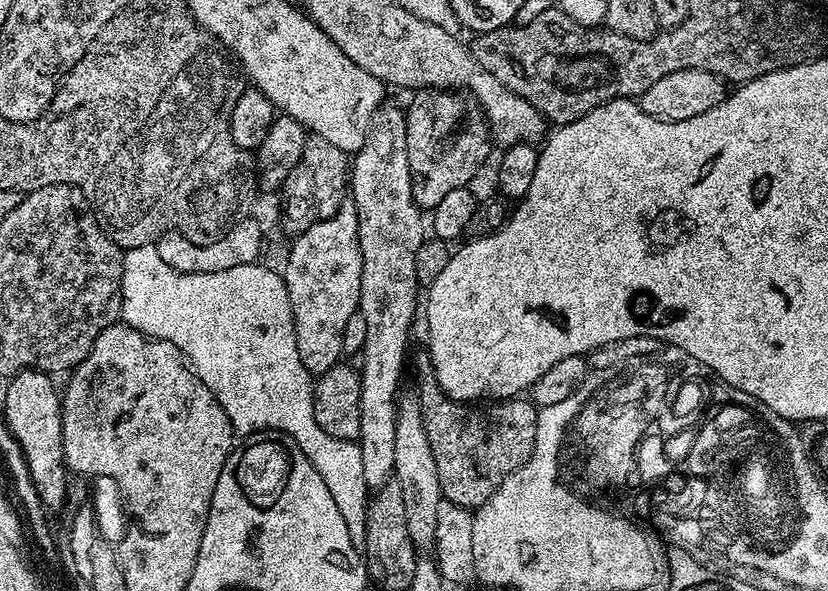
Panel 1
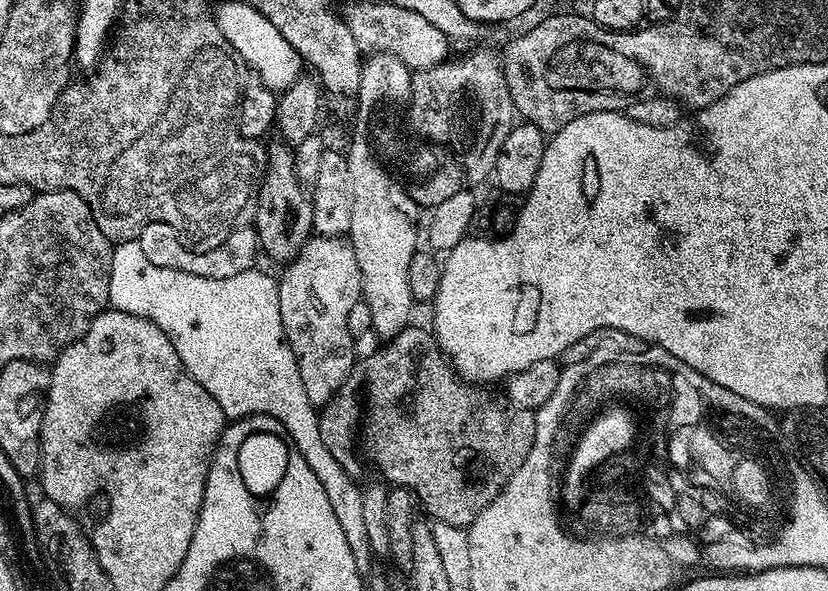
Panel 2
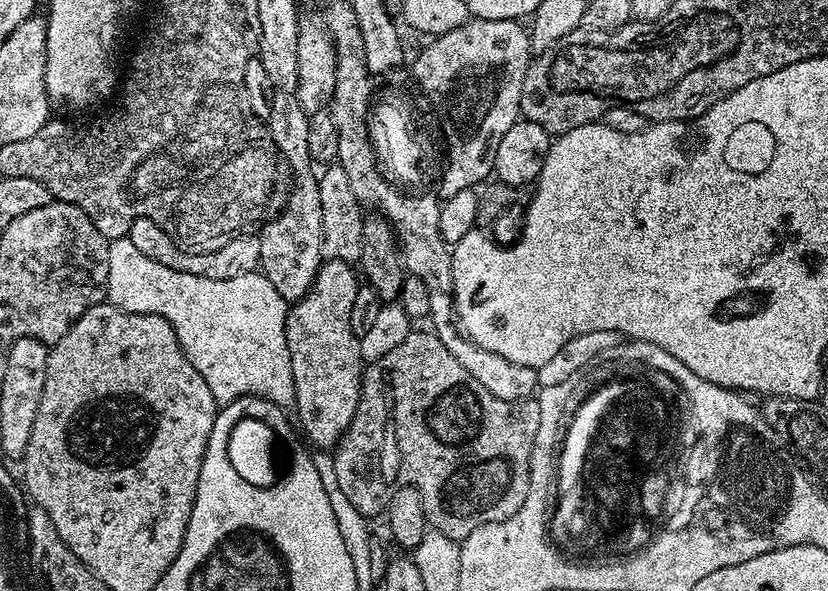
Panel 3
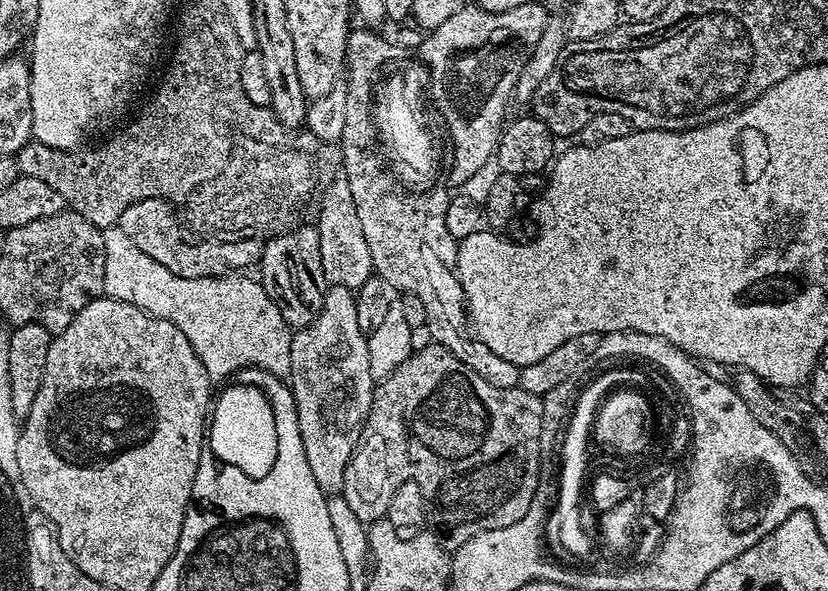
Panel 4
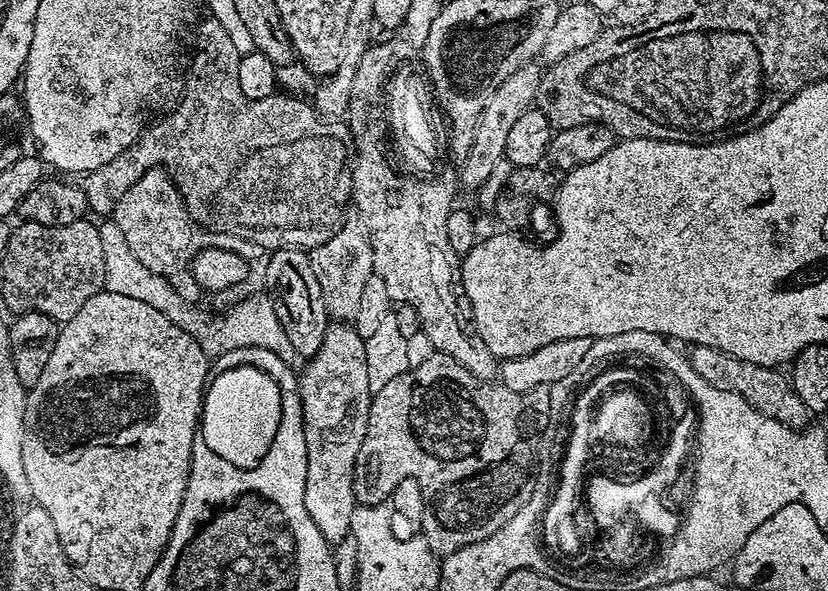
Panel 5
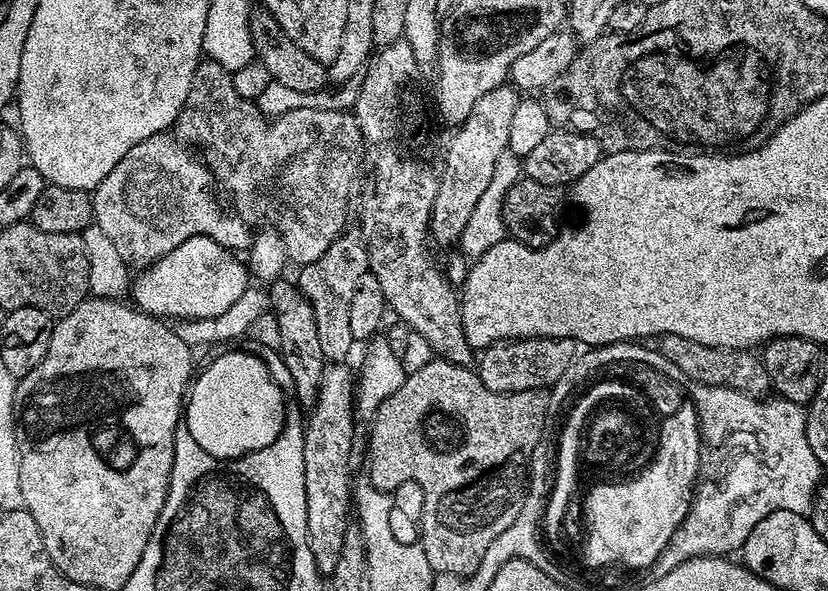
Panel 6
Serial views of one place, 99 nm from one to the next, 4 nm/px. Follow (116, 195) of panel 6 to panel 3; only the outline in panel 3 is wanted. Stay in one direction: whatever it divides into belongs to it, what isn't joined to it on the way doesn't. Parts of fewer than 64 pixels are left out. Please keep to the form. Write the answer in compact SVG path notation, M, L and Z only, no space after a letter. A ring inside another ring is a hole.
M138 218L130 226L126 239L134 242L135 248L146 254L146 258L154 258L154 262L162 262L162 266L170 266L170 270L194 274L198 278L242 278L242 274L257 271L260 266L260 237L256 234L230 238L226 246L218 246L218 250L213 252L193 252L181 248L170 234L166 234L166 230L159 228L150 218Z

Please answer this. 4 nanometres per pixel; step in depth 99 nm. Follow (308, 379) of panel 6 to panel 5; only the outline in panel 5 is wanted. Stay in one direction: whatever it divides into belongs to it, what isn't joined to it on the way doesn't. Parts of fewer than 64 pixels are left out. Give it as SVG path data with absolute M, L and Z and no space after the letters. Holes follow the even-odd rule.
M277 248L269 256L272 257L264 268L264 284L268 287L267 299L272 301L282 322L282 330L286 330L286 338L290 338L290 346L294 346L297 357L313 356L318 352L318 346L322 346L330 317L318 280L314 278L312 257L302 248Z

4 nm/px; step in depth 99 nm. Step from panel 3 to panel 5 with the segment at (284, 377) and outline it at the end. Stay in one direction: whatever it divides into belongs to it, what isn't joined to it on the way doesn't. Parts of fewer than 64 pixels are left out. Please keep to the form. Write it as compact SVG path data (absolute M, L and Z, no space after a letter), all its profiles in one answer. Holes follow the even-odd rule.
M101 223L99 229L104 259L104 288L114 294L126 294L126 298L138 298L141 302L154 306L154 310L162 310L166 318L170 318L178 327L193 336L198 346L202 346L205 356L215 358L224 356L227 352L236 352L239 348L261 348L278 354L278 358L289 362L297 359L294 346L290 346L290 338L286 338L286 330L282 330L282 322L271 300L263 295L240 300L225 316L211 316L204 308L191 308L190 305L184 304L183 298L176 293L169 277L146 270L146 266L142 266L142 262L138 262L138 258L128 252L126 240L122 238L122 232L116 224Z

